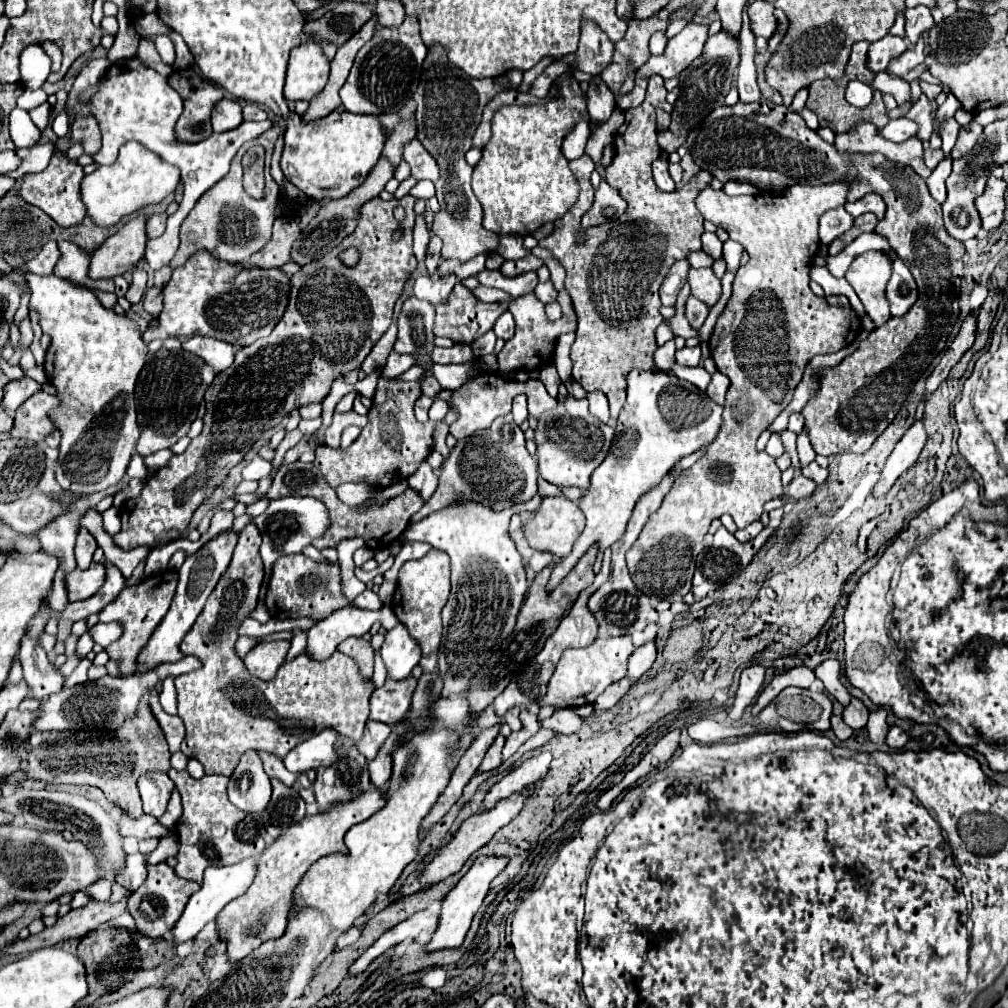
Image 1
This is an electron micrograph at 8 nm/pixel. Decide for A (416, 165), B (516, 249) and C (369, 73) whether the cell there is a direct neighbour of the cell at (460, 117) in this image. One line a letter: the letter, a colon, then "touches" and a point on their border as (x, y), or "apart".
A: touches (431, 156)
B: touches (499, 244)
C: touches (421, 73)

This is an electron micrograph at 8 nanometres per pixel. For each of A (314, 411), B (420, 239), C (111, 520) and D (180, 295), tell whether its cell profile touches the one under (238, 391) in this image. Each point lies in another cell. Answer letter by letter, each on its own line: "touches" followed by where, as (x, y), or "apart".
A: touches (311, 403)
B: touches (413, 240)
C: touches (121, 523)
D: touches (276, 324)

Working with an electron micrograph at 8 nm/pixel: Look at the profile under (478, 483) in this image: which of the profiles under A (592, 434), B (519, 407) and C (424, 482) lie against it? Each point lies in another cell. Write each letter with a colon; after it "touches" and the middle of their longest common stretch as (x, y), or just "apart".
A: touches (536, 457)
B: touches (514, 420)
C: touches (435, 487)

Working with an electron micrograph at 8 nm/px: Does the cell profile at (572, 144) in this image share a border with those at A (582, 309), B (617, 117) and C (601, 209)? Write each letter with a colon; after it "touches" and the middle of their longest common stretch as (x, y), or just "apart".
A: touches (577, 157)
B: touches (588, 139)
C: apart

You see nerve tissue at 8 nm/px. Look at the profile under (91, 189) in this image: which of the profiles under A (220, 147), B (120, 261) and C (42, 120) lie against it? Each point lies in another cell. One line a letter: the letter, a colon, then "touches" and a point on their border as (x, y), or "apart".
A: touches (151, 150)
B: touches (134, 214)
C: apart

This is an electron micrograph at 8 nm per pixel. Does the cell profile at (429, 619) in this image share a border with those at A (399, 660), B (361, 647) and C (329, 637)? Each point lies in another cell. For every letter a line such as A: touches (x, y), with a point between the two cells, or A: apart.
A: touches (411, 637)
B: apart
C: touches (394, 613)

